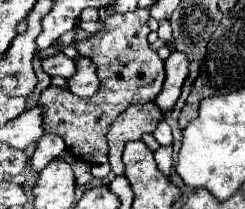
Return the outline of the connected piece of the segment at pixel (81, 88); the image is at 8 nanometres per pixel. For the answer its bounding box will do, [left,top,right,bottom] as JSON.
[67,56,99,98]

